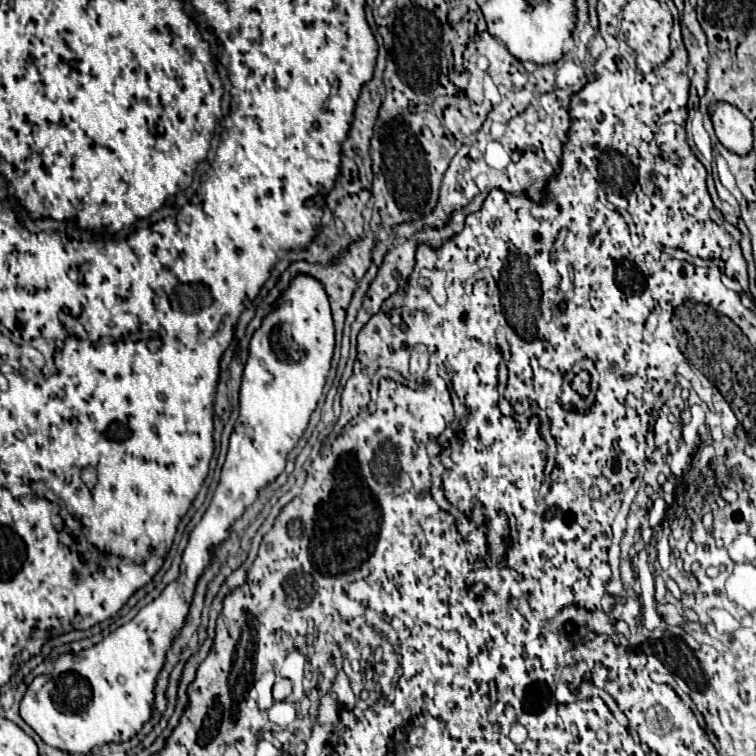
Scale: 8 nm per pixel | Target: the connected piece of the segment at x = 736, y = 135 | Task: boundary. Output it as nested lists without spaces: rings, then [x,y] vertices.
[[[718,101],[712,103],[710,107],[710,119],[714,123],[714,131],[718,141],[738,153],[738,155],[746,155],[752,149],[752,123],[740,113],[740,109],[736,109],[734,105],[726,103],[726,101]]]

